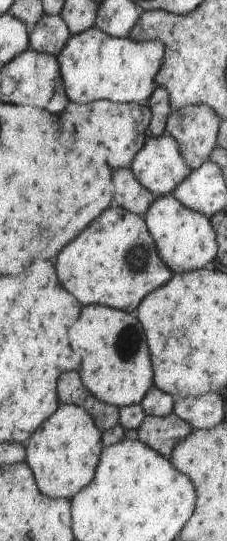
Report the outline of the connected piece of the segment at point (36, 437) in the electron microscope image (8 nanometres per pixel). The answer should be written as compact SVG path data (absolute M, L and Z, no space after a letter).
M63 404L55 410L25 442L25 463L31 468L37 488L51 498L73 498L93 482L98 459L104 444L102 432L95 426L93 419L77 405Z

